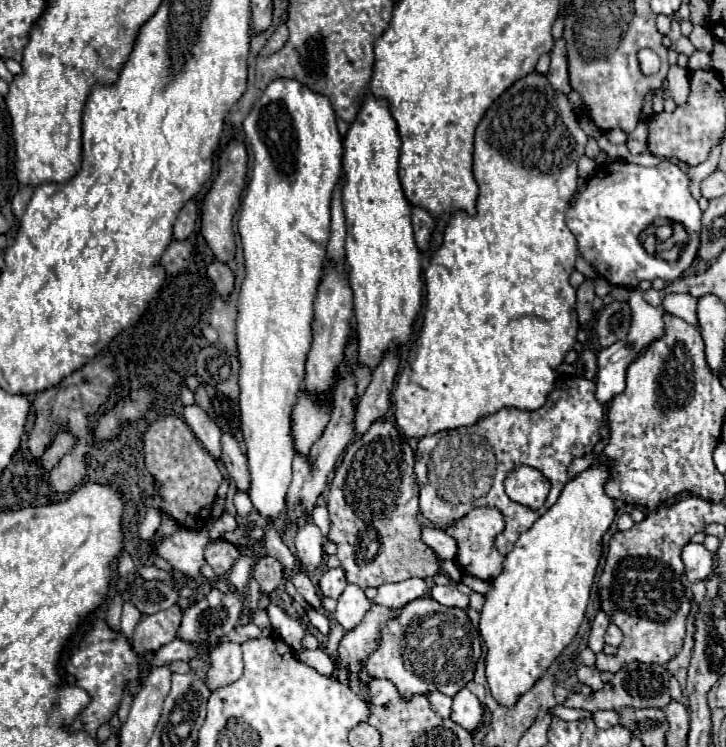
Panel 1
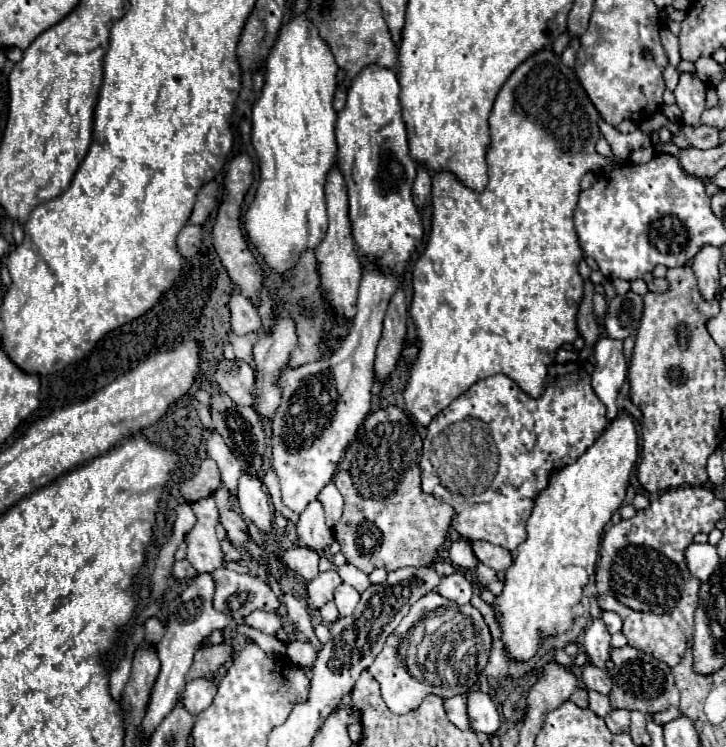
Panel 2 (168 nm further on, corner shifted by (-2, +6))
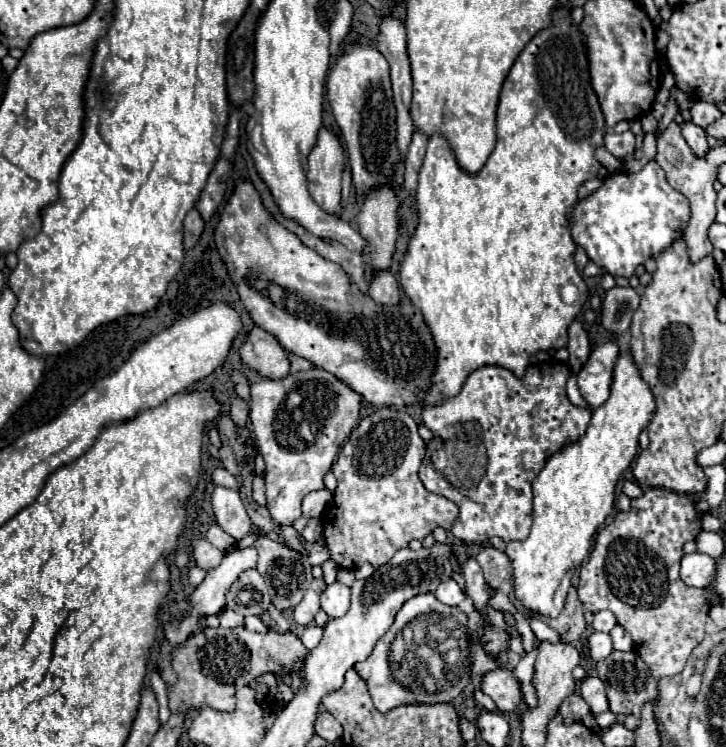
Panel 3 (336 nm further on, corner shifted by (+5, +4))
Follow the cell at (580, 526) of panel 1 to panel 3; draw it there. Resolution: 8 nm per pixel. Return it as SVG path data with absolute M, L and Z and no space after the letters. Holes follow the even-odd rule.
M629 351L617 355L613 367L613 383L609 399L593 409L591 423L583 437L573 443L567 443L561 451L557 451L541 473L533 481L533 525L529 537L525 541L509 541L507 543L507 557L513 565L513 581L515 581L515 595L523 603L527 611L535 611L547 617L557 617L563 609L567 591L571 587L571 577L575 569L581 567L583 559L589 555L593 535L597 527L607 519L615 503L615 485L621 473L631 465L639 449L639 433L649 425L655 415L655 397L649 389L647 381L641 377L637 363Z

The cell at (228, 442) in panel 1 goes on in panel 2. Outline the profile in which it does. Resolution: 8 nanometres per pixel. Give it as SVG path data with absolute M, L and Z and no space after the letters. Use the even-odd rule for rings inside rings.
M242 471L238 479L238 489L236 489L238 505L240 511L246 519L250 519L258 529L270 533L272 531L272 513L270 513L270 499L262 491L262 481L248 473Z

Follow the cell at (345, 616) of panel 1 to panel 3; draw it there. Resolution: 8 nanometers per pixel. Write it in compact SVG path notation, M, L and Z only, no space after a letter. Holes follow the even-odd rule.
M335 581L333 585L329 585L323 591L323 595L321 595L321 609L331 619L343 617L347 613L347 609L349 609L349 595L351 595L349 587L343 585L343 583L339 583L339 581Z

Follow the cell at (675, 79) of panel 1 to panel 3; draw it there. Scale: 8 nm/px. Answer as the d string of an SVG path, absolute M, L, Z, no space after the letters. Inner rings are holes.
M689 121L689 123L683 123L683 125L681 125L681 131L683 131L683 137L685 137L685 141L689 143L691 151L693 151L697 157L705 157L707 151L709 151L707 141L705 141L705 131L703 131L699 125L691 123L691 121Z

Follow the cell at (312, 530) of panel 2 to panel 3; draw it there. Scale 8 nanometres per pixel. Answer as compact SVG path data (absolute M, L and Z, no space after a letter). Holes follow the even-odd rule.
M319 489L319 491L311 491L305 499L303 499L303 515L305 517L313 517L313 515L323 515L327 511L327 507L331 505L333 493L329 489Z

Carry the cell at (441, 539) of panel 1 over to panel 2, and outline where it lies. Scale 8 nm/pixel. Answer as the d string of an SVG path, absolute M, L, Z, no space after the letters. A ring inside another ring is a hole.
M458 539L458 541L452 541L450 549L450 559L456 567L462 567L462 569L472 569L474 565L478 565L478 559L474 557L474 551L470 547L470 543L466 539Z

